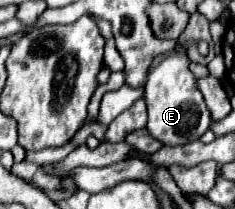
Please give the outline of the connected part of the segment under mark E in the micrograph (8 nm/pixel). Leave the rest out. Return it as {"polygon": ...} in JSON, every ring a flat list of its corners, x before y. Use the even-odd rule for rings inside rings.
{"polygon":[[180,48,178,54,164,58,146,80,144,100,148,104,148,124,146,130,150,136,160,140,166,146,182,146,188,142,198,140,210,126,210,110,202,98,202,92,198,92,196,78,188,70,188,56]]}

